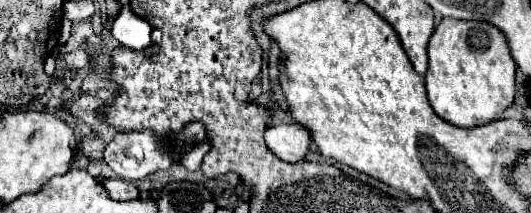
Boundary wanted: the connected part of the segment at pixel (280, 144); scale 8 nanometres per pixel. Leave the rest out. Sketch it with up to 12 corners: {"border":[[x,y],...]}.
{"border":[[301,124],[269,126],[267,146],[285,162],[305,160],[311,132]]}

